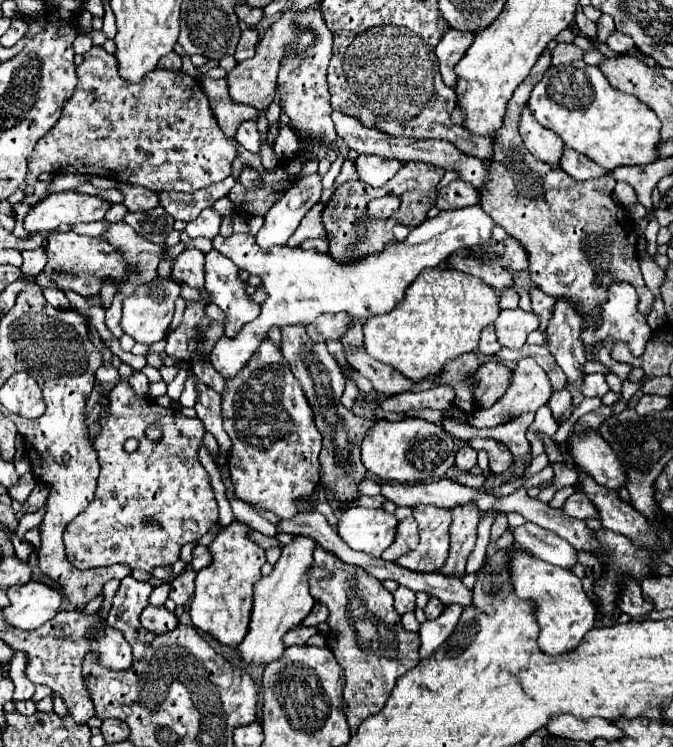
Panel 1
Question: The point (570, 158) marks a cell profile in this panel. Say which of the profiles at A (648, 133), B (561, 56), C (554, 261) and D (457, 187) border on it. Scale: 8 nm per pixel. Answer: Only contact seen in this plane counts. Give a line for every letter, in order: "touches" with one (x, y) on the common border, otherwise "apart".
A: touches (588, 158)
B: apart
C: touches (591, 178)
D: apart

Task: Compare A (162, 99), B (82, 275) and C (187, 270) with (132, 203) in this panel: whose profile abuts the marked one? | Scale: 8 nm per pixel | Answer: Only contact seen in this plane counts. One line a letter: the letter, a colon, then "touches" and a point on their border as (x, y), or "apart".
A: touches (139, 185)
B: apart
C: apart

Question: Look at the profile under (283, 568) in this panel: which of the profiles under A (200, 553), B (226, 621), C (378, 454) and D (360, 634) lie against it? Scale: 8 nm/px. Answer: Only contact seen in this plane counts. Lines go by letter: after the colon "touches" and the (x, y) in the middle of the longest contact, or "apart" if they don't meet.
A: apart
B: touches (250, 612)
C: apart
D: touches (307, 575)

